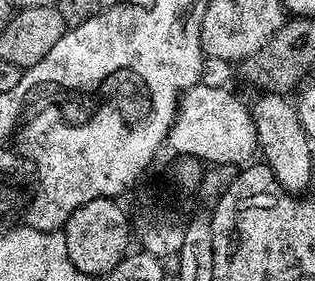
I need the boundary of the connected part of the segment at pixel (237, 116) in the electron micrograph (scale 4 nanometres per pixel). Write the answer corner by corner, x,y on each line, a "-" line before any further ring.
205,84
193,85
181,94
177,112
173,114
173,122
169,128
168,148
173,148
177,155
197,157
202,163
209,165
241,167
252,162
259,146
250,110
246,106
244,109
227,90

